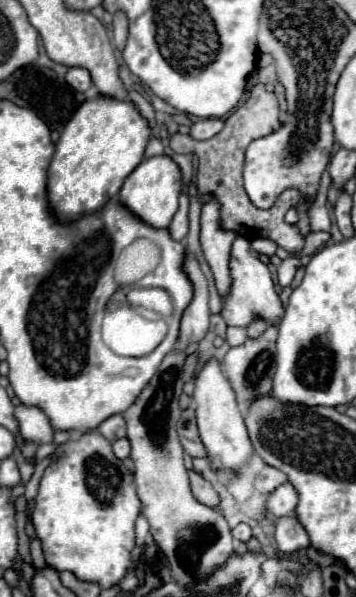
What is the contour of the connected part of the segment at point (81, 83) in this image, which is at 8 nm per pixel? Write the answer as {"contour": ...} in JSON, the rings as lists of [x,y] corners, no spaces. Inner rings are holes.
{"contour":[[[70,67],[68,73],[66,73],[66,83],[70,87],[74,87],[76,91],[88,91],[92,87],[92,79],[90,79],[90,73],[82,67]]]}

